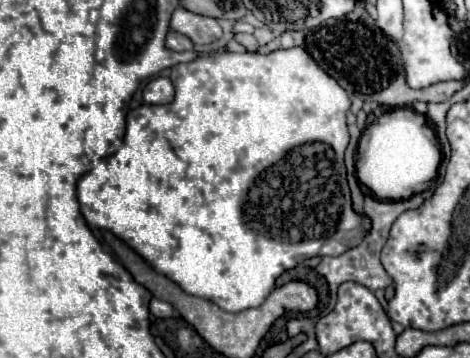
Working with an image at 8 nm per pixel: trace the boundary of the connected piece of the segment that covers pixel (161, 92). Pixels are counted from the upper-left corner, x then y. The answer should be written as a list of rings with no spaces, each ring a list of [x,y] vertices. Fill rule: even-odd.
[[[153,78],[143,88],[143,100],[147,104],[169,104],[173,100],[175,88],[169,78]]]

